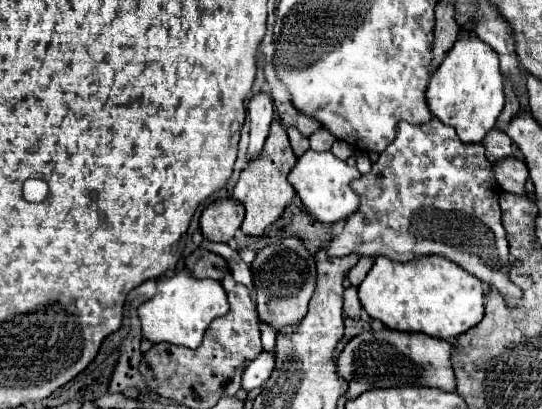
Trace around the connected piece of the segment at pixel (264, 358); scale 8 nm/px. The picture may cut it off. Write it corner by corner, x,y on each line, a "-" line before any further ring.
261,352
245,370
243,374
243,388
247,392
251,392
253,388
259,388
263,382
267,382
267,378
273,372
273,364
275,364
275,356
273,352

